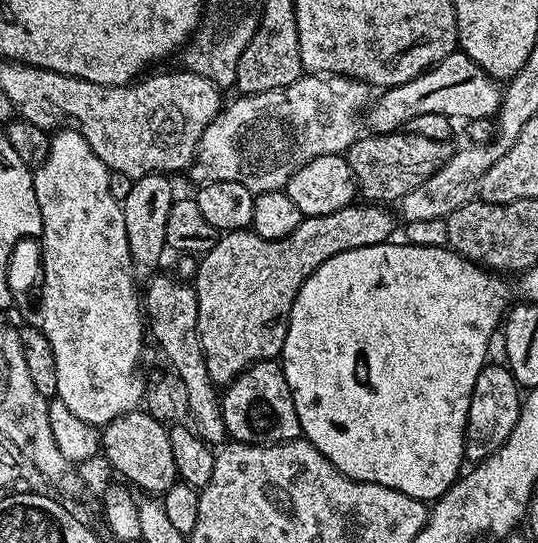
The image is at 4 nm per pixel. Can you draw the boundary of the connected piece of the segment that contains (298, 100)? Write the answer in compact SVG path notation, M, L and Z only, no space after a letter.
M304 75L289 83L289 87L236 96L236 101L224 104L205 127L189 174L195 183L236 181L254 194L283 189L305 163L321 159L321 155L346 154L347 148L359 140L359 125L361 129L361 118L369 105L367 92L367 82L354 81L352 77Z

